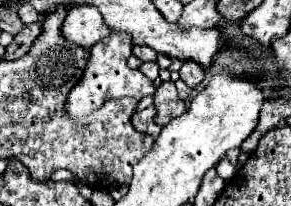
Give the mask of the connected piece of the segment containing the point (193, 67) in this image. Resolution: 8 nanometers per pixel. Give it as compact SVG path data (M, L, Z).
M185 60L179 70L179 76L181 76L181 80L185 80L187 86L195 88L205 78L205 68L201 64L195 64L195 60Z

